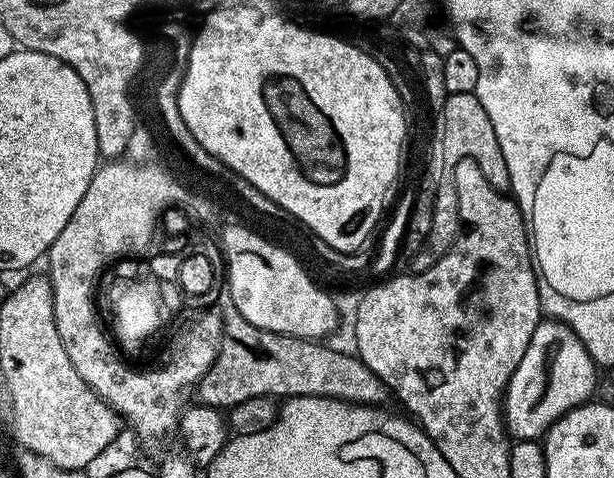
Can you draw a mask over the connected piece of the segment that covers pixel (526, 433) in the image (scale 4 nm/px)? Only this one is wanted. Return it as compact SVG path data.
M545 317L534 328L534 336L504 392L504 425L509 435L522 442L543 439L566 412L583 406L597 393L597 383L598 367L586 352L586 344L566 323Z

